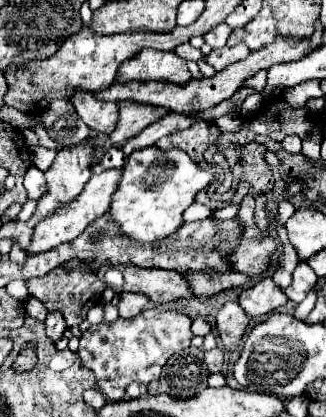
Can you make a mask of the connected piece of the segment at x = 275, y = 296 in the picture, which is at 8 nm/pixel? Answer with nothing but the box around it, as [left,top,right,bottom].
[239,277,287,317]

